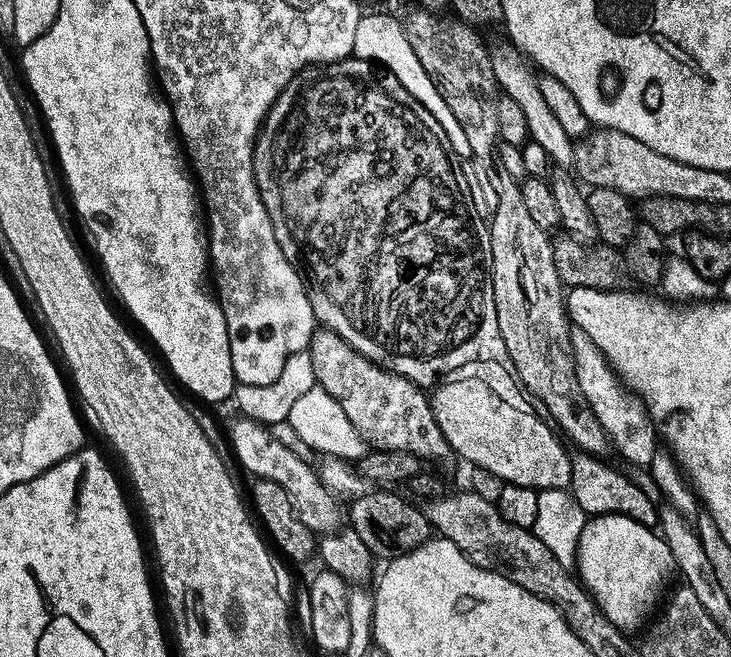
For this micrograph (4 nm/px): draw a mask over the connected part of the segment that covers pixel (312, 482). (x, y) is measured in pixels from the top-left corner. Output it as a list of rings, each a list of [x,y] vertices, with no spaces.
[[[238,416],[238,419],[229,424],[228,434],[243,468],[250,472],[253,475],[252,477],[282,486],[282,490],[285,490],[286,494],[289,495],[290,506],[293,507],[293,513],[297,516],[298,522],[302,523],[317,536],[336,535],[337,532],[343,529],[341,510],[343,507],[336,497],[326,490],[323,477],[320,474],[316,474],[316,468],[313,465],[304,462],[292,450],[278,442],[272,435],[271,429],[254,422],[248,417]]]

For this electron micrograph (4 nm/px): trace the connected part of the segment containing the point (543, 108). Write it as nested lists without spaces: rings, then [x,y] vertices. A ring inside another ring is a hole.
[[[505,42],[505,44],[495,44],[491,47],[492,65],[494,66],[495,80],[497,87],[506,95],[514,99],[518,106],[522,107],[522,112],[526,116],[527,128],[531,141],[539,143],[551,163],[561,171],[571,171],[575,167],[576,149],[575,143],[566,130],[559,125],[558,118],[550,111],[550,106],[546,103],[540,90],[539,81],[532,76],[527,57],[515,44]]]

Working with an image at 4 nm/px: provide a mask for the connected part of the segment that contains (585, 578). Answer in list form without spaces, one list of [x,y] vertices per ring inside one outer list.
[[[620,515],[589,519],[582,529],[574,564],[580,567],[580,583],[587,588],[604,617],[625,634],[643,629],[653,619],[668,592],[672,575],[678,572],[674,554],[659,533]]]

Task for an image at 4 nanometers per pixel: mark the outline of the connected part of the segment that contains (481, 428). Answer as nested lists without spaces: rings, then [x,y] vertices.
[[[459,384],[451,385],[444,390],[436,399],[436,409],[440,413],[438,426],[442,430],[447,447],[457,457],[469,460],[473,469],[480,469],[497,476],[504,484],[514,486],[526,486],[535,488],[540,492],[553,490],[568,490],[572,486],[572,456],[564,453],[560,440],[551,432],[545,421],[536,416],[529,416],[512,411],[488,392],[483,384]]]

